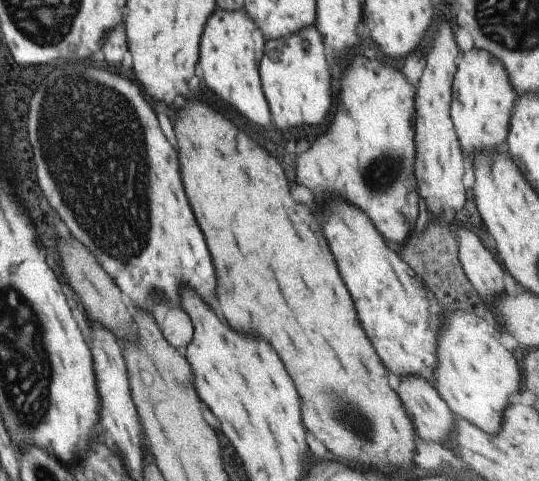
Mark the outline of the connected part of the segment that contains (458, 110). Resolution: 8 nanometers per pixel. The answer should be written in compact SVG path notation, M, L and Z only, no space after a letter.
M472 48L460 53L457 62L452 79L450 117L462 155L472 159L474 153L498 151L500 145L506 141L516 95L502 63L488 51Z

